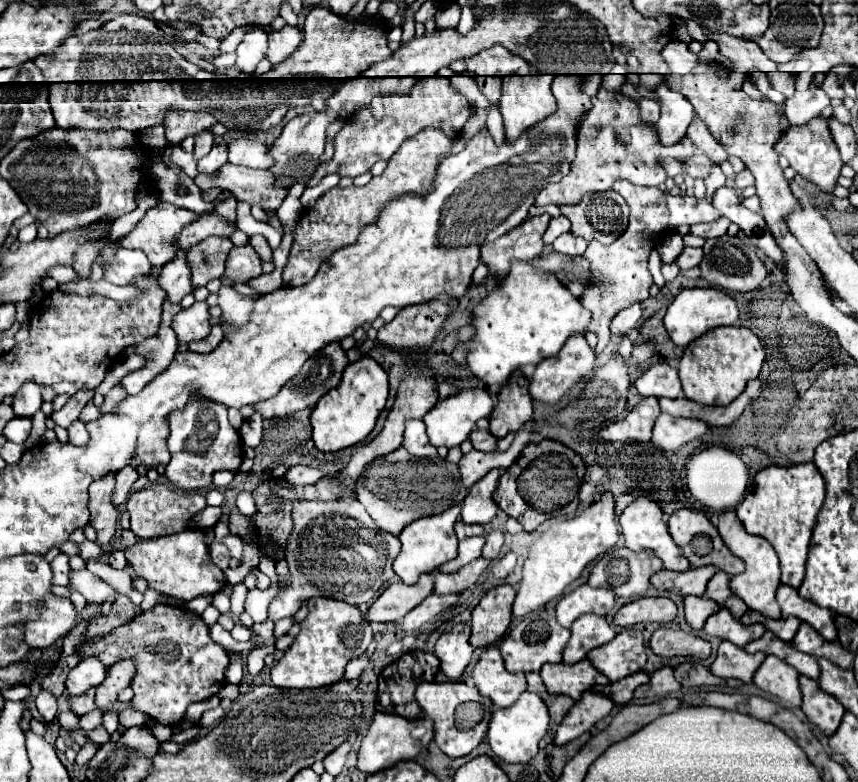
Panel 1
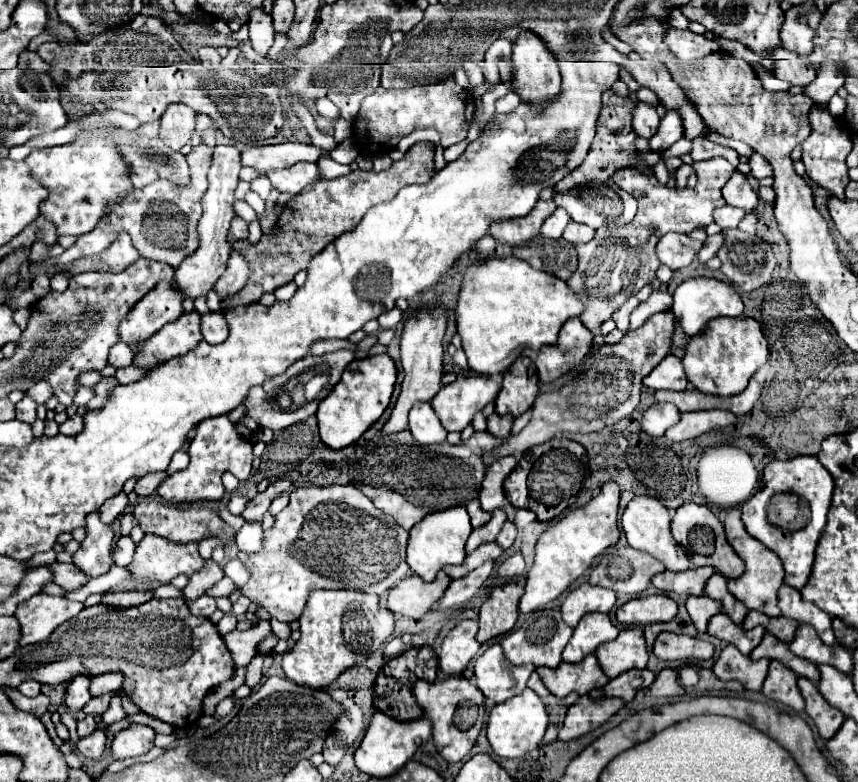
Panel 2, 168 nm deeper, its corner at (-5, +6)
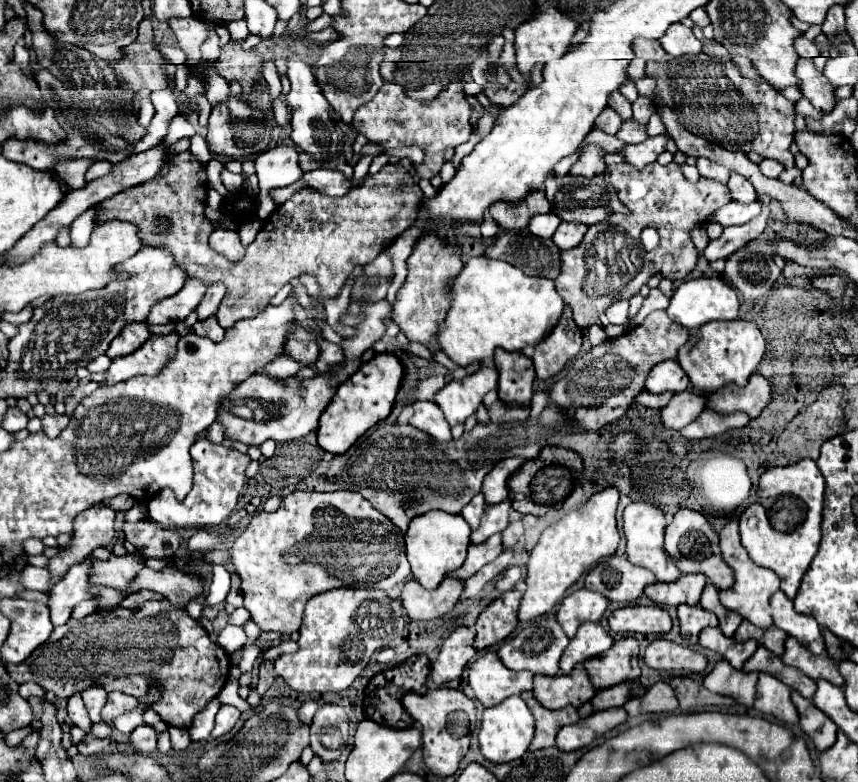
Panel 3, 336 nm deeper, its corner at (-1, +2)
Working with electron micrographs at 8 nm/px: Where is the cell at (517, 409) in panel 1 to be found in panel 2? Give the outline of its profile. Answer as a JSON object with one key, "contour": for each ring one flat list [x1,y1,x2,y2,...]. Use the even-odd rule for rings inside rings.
{"contour":[[520,356,506,372,502,390,496,398,496,414,520,416,532,408,538,394,538,374,530,358]]}

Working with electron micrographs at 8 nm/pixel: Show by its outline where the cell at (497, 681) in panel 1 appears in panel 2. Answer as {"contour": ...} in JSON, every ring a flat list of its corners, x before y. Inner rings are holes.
{"contour":[[492,644,474,666,476,684,480,692,496,704,520,694,526,688,534,666,514,666,502,652,500,644]]}

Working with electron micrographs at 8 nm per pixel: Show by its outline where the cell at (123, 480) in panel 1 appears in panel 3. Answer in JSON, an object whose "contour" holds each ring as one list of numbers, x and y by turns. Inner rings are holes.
{"contour":[[96,504,76,518,72,544,66,548,62,556,52,558,48,564,48,570,52,572,56,582,72,564,78,564,84,560,84,556,90,556,94,548,108,546,114,540,114,516,116,512,110,506]]}

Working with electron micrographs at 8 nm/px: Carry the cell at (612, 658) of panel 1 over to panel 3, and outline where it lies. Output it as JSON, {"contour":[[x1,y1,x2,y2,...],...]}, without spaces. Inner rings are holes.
{"contour":[[632,636,620,638,612,644,612,648,608,648,608,652,588,658,584,666,596,690,614,686,618,682,636,680,640,676,638,640]]}

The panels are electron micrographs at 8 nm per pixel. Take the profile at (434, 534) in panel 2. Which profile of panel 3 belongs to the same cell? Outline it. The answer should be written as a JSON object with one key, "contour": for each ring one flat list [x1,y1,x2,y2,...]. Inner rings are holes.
{"contour":[[432,510,428,514,422,514,420,518,414,518,406,530,406,556,408,562,412,566,412,574,414,578,428,590,434,590,442,578,460,568,464,558,466,558,466,550,470,544,470,526,464,522,464,518,460,514,448,514,442,510]]}

